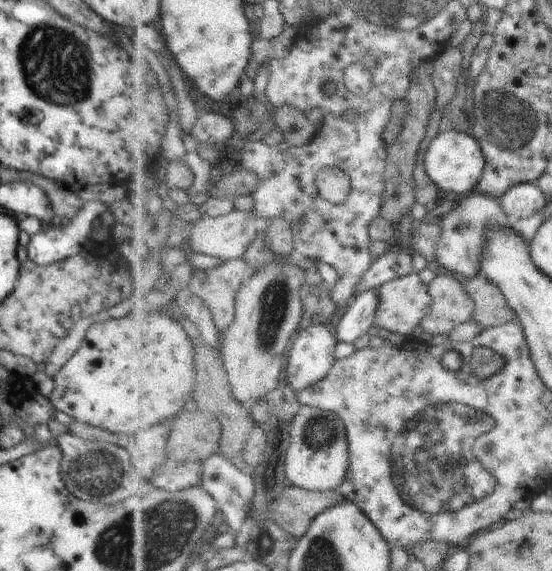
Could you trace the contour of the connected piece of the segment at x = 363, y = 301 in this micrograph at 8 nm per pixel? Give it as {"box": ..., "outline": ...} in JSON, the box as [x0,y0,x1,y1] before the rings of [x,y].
{"box":[336,288,382,344],"outline":[[[371,288],[353,300],[343,311],[336,332],[340,341],[353,344],[373,329],[378,316],[381,294],[382,288]]]}

